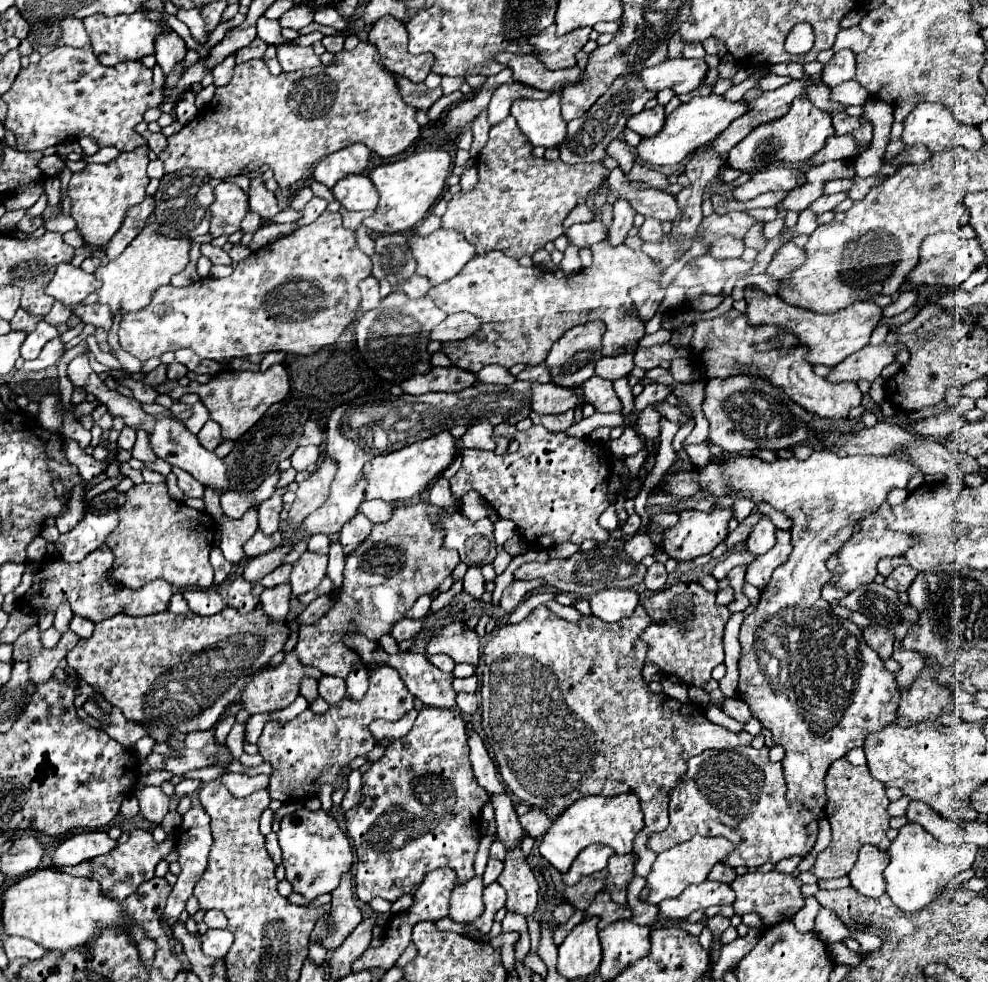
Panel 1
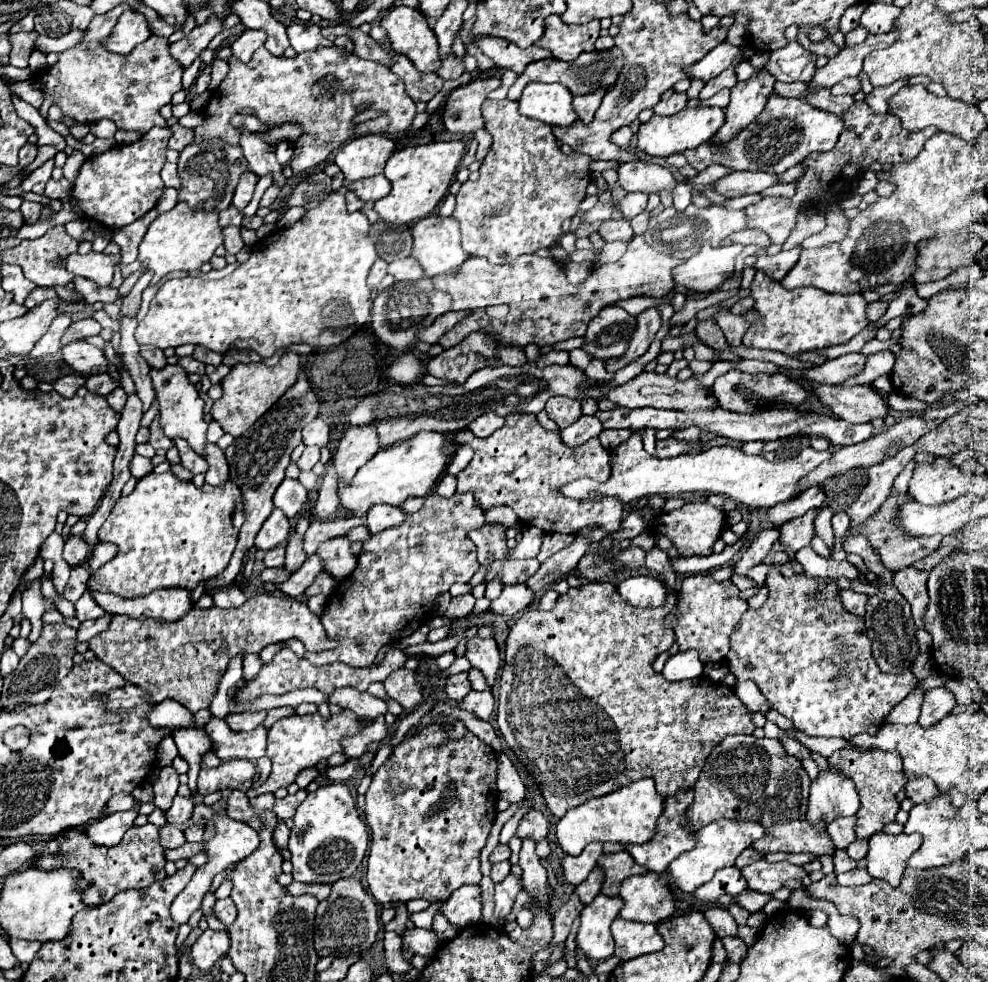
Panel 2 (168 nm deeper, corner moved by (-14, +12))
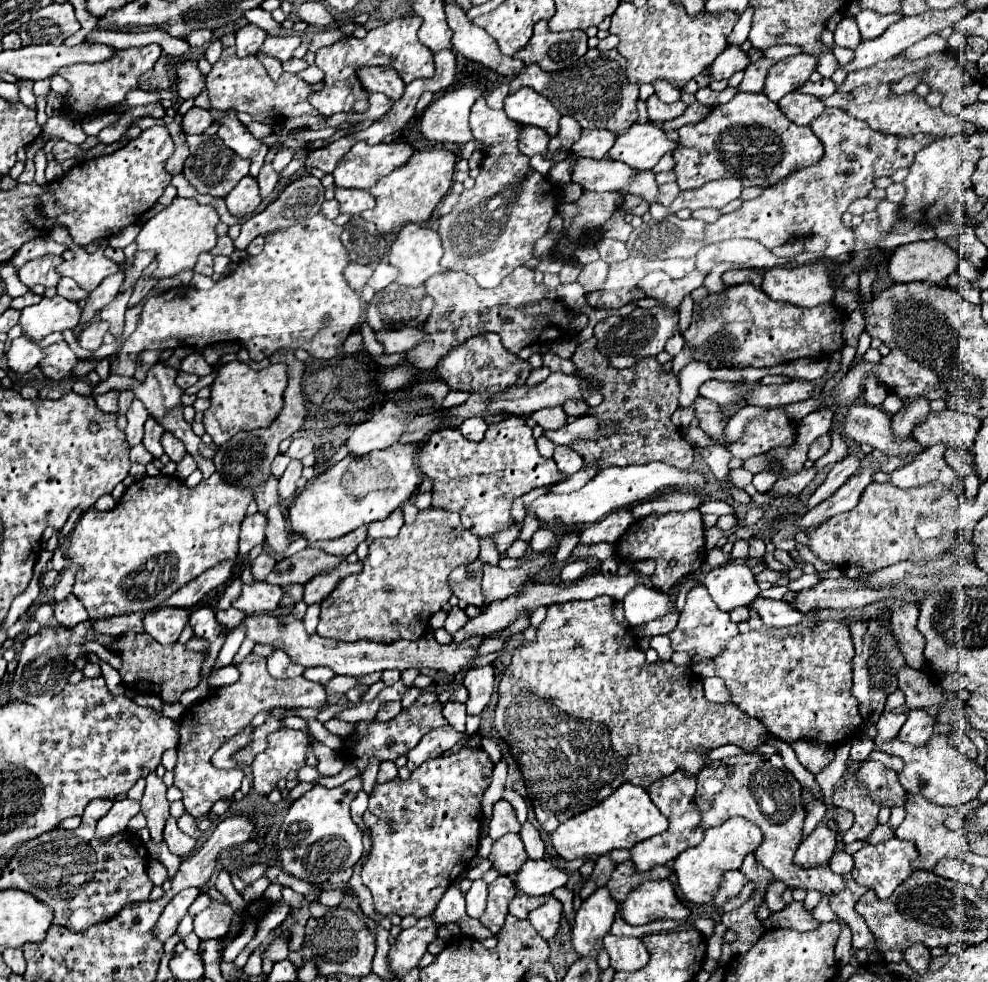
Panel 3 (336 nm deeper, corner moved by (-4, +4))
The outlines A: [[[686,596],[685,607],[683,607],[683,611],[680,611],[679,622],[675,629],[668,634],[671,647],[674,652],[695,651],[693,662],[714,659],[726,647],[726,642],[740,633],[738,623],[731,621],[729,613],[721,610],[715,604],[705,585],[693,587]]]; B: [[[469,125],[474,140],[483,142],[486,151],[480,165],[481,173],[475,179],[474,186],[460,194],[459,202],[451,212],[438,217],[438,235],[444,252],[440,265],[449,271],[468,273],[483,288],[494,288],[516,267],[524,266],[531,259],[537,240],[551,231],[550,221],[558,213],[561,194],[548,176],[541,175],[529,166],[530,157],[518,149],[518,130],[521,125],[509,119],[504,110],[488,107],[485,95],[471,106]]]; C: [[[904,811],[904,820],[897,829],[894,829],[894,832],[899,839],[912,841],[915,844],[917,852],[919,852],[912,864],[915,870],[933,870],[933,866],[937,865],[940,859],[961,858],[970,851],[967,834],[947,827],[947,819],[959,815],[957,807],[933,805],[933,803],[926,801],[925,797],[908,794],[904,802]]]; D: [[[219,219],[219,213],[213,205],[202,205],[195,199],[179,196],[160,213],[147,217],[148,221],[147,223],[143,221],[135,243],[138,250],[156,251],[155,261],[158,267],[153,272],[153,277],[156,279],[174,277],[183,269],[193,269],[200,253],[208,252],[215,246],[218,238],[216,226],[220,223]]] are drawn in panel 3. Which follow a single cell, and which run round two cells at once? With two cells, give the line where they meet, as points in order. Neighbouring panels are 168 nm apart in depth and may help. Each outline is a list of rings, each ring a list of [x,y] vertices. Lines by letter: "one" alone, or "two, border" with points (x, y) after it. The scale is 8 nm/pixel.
A: one
B: one
C: one
D: one

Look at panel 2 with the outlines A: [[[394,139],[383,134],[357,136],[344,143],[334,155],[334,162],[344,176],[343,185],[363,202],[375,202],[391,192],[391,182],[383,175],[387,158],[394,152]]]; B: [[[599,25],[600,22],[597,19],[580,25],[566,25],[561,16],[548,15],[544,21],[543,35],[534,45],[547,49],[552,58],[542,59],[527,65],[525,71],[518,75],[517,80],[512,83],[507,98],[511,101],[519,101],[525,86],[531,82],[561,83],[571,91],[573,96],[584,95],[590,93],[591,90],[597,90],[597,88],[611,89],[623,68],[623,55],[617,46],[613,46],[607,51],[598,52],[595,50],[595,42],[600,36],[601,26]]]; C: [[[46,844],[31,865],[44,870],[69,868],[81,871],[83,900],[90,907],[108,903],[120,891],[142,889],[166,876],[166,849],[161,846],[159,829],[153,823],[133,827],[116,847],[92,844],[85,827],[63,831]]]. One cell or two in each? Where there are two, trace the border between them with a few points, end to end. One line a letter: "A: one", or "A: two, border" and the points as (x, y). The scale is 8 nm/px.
A: two, border (382, 173), (355, 180), (344, 180)
B: two, border (594, 50), (581, 52), (570, 61), (552, 58)
C: one

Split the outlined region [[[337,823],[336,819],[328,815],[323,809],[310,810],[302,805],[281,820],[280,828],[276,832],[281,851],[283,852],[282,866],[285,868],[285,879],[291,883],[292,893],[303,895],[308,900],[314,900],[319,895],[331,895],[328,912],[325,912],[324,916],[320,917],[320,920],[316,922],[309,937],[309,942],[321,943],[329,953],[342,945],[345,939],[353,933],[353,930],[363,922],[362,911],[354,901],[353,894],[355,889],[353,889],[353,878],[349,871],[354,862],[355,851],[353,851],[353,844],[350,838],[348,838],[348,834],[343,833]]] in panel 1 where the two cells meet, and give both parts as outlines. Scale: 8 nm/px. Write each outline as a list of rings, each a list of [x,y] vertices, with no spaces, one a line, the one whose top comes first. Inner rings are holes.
[[[304,805],[281,820],[276,833],[283,852],[285,879],[291,883],[292,893],[314,900],[319,895],[332,893],[339,885],[341,877],[350,872],[355,851],[348,834],[343,833],[337,823],[336,819],[323,809],[310,810]]]
[[[347,872],[330,893],[330,908],[314,925],[309,942],[321,943],[330,953],[342,945],[363,922],[362,911],[354,901],[354,891],[352,875]]]

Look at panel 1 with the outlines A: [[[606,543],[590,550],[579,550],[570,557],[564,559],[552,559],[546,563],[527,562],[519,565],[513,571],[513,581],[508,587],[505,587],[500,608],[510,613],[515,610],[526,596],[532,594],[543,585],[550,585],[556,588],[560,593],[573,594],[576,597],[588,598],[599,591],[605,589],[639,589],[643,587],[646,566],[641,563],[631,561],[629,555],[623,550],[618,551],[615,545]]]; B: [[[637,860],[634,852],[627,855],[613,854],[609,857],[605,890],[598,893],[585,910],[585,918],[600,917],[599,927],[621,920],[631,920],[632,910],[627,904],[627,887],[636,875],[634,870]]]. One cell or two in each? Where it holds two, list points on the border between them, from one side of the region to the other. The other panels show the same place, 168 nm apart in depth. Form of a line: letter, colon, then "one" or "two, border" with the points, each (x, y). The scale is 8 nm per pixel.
A: two, border (515, 580), (536, 578), (542, 579), (546, 583)
B: two, border (603, 890), (615, 902), (626, 904)

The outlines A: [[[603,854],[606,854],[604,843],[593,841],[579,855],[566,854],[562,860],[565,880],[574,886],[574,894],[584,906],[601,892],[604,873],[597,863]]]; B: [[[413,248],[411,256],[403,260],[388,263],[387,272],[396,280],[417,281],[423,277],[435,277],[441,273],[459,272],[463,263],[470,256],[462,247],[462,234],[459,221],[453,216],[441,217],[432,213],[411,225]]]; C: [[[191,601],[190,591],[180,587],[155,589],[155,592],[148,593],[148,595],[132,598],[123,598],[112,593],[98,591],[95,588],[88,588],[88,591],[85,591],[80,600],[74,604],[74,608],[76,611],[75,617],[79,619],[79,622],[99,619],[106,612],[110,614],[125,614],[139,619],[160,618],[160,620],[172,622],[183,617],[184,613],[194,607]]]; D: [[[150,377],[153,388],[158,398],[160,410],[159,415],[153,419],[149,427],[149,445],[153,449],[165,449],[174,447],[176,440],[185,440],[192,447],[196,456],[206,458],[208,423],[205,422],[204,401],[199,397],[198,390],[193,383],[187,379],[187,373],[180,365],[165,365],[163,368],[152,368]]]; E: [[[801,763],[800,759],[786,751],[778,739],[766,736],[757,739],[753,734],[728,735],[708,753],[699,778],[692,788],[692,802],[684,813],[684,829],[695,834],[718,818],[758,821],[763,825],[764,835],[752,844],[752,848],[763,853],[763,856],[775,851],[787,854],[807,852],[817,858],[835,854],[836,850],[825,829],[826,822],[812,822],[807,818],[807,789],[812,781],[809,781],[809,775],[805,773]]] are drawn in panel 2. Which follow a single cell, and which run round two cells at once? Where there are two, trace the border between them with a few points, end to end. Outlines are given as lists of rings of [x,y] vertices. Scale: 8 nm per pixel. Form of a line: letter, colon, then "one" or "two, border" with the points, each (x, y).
A: two, border (596, 865), (581, 882), (574, 886)
B: two, border (411, 256), (419, 265), (428, 275)
C: two, border (88, 591), (89, 595), (105, 612)
D: two, border (158, 416), (159, 428), (173, 442)
E: one

